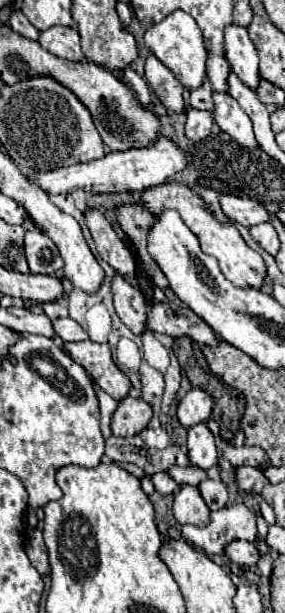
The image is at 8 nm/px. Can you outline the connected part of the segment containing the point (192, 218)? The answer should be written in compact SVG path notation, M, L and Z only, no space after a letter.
M166 183L166 185L160 185L160 187L154 187L154 189L144 191L142 201L146 203L146 207L148 207L150 213L160 213L160 211L164 211L164 209L174 209L174 211L178 211L180 217L182 217L182 221L184 221L184 223L194 231L194 235L200 239L202 251L204 251L206 255L212 255L212 257L218 259L222 273L224 273L226 279L232 281L236 287L240 287L240 289L248 289L248 287L260 289L260 287L264 285L264 277L266 277L264 259L244 243L244 239L240 237L240 233L236 231L236 227L234 227L232 223L218 223L218 221L206 211L206 205L202 203L202 199L200 199L192 189L188 189L186 185L180 185L180 183Z

